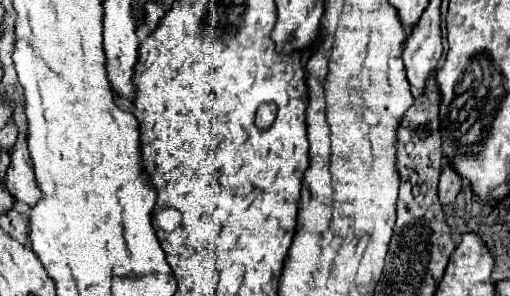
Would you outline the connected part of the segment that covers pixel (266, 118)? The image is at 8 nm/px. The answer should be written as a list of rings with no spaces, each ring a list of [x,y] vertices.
[[[271,103],[271,105],[261,105],[261,107],[257,109],[255,125],[261,127],[261,129],[265,129],[265,127],[269,127],[269,125],[273,123],[273,119],[275,119],[275,105],[273,105],[273,103]]]

